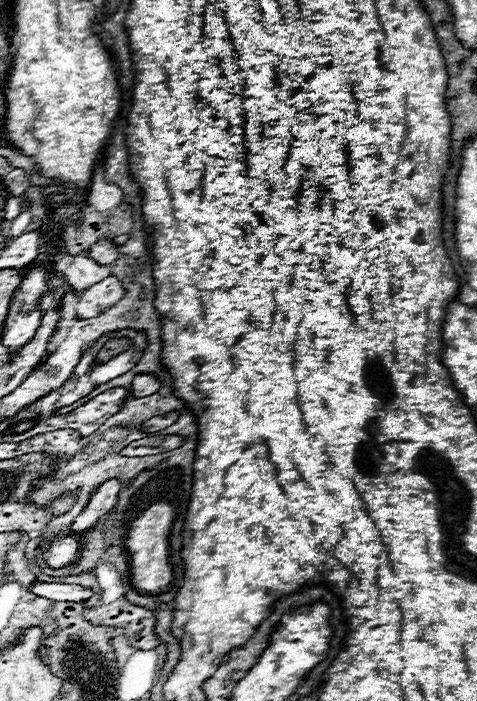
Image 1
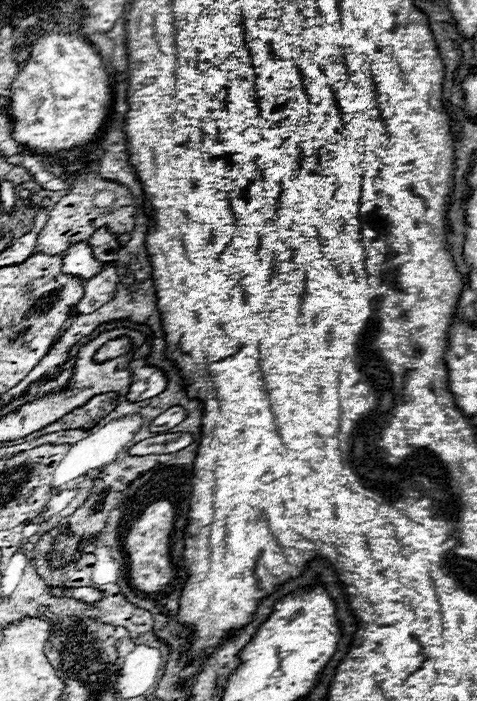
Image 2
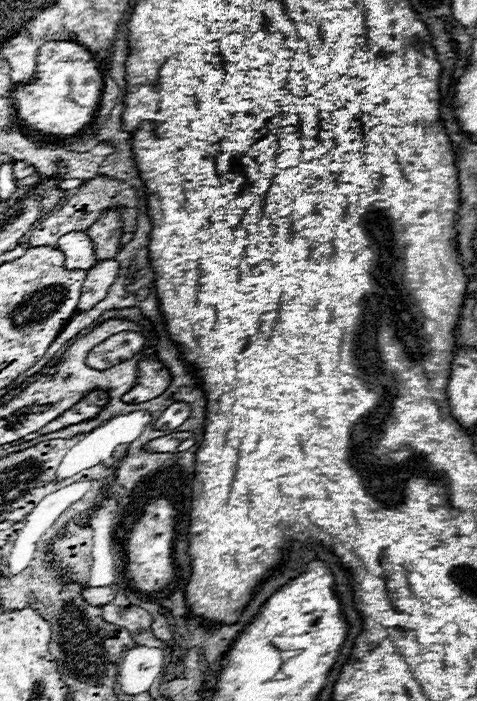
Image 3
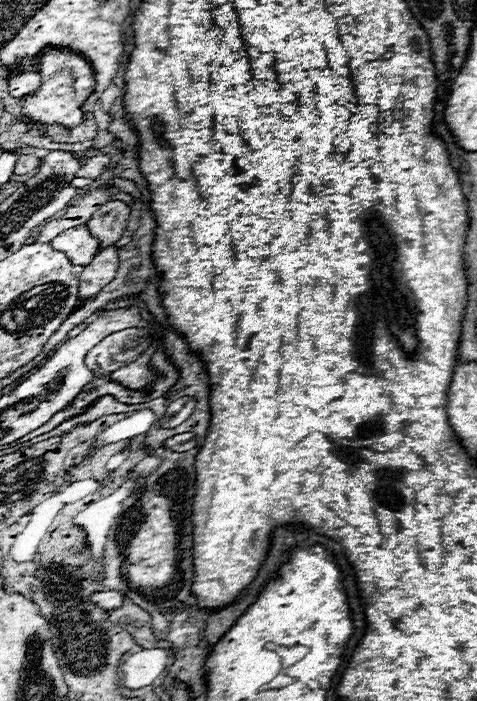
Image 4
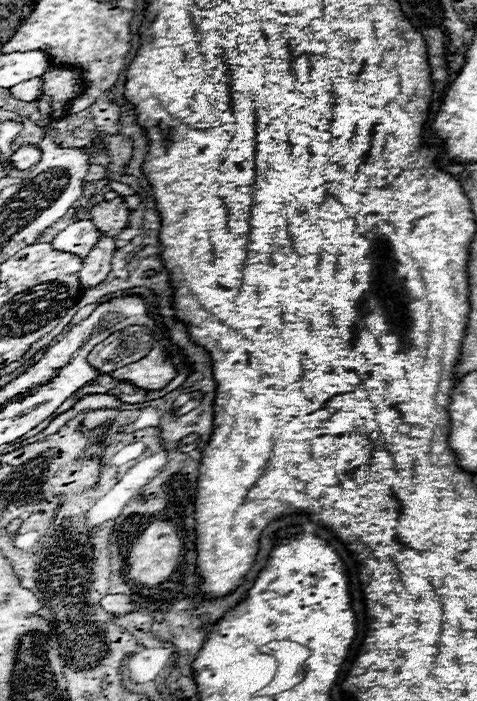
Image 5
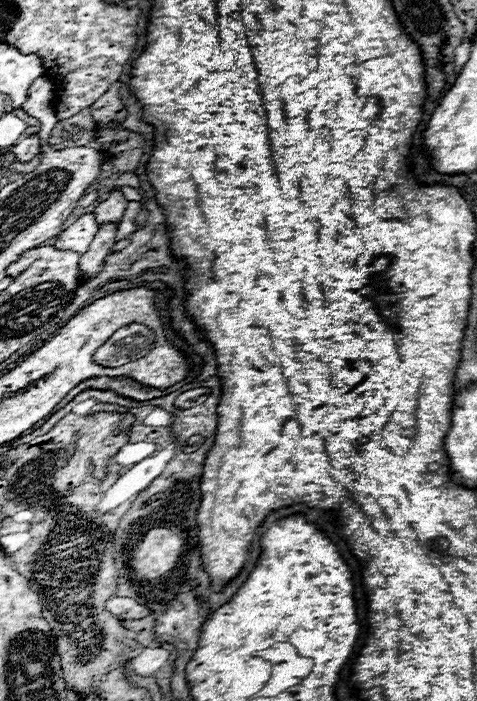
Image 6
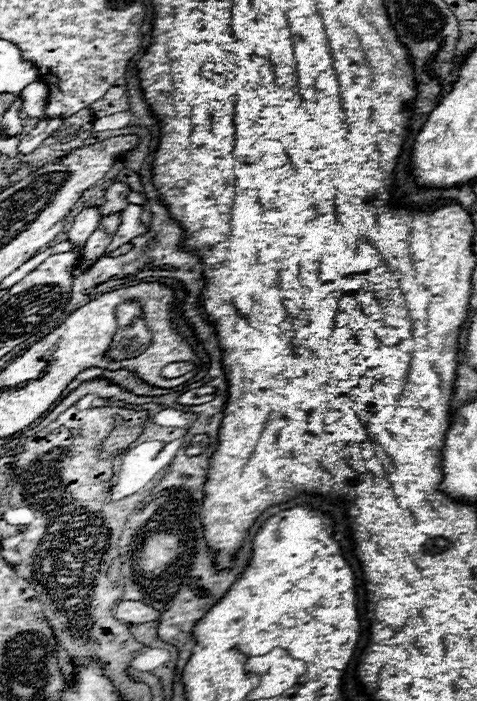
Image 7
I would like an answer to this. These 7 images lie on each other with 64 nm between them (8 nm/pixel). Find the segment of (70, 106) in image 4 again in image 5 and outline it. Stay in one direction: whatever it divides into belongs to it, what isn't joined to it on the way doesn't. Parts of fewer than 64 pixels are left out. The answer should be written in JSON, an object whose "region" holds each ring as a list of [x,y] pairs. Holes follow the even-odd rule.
{"region":[[[48,66],[46,74],[42,76],[44,92],[52,96],[54,118],[58,118],[58,120],[64,118],[66,106],[70,106],[70,98],[74,98],[82,92],[78,76],[80,76],[78,70],[58,70],[54,66]]]}

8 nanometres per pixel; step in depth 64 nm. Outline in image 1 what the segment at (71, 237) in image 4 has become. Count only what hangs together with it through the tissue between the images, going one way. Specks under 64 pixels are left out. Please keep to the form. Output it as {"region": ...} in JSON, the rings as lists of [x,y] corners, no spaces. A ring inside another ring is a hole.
{"region":[[[88,252],[72,256],[68,260],[68,266],[62,272],[70,282],[70,286],[74,286],[74,290],[80,294],[86,290],[86,286],[92,286],[94,282],[100,282],[102,278],[112,274],[110,266],[102,266],[94,262],[92,258],[88,258]]]}

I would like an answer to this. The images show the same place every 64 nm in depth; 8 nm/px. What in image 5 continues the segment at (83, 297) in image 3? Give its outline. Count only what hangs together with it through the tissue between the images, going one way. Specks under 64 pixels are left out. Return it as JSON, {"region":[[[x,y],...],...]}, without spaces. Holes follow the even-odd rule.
{"region":[[[102,234],[96,242],[96,246],[92,248],[92,252],[84,258],[82,262],[82,270],[78,274],[80,278],[80,286],[86,290],[86,288],[92,288],[100,282],[106,280],[108,272],[110,272],[110,260],[112,260],[112,254],[116,252],[116,246],[114,246],[116,238],[112,236],[106,236]]]}

